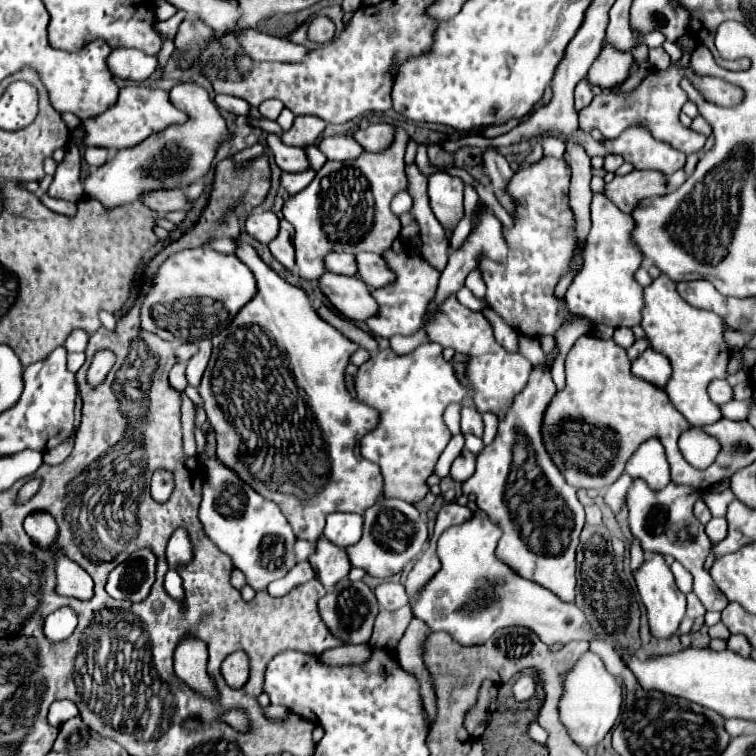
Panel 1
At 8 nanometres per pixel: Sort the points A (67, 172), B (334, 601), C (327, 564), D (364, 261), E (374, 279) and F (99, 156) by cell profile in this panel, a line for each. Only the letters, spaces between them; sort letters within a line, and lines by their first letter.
A
B
C
D E
F

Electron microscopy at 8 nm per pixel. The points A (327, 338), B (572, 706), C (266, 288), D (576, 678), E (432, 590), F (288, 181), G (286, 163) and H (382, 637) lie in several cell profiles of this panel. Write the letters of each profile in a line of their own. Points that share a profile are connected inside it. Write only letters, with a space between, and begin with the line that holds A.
A C
B D
E
F
G
H

